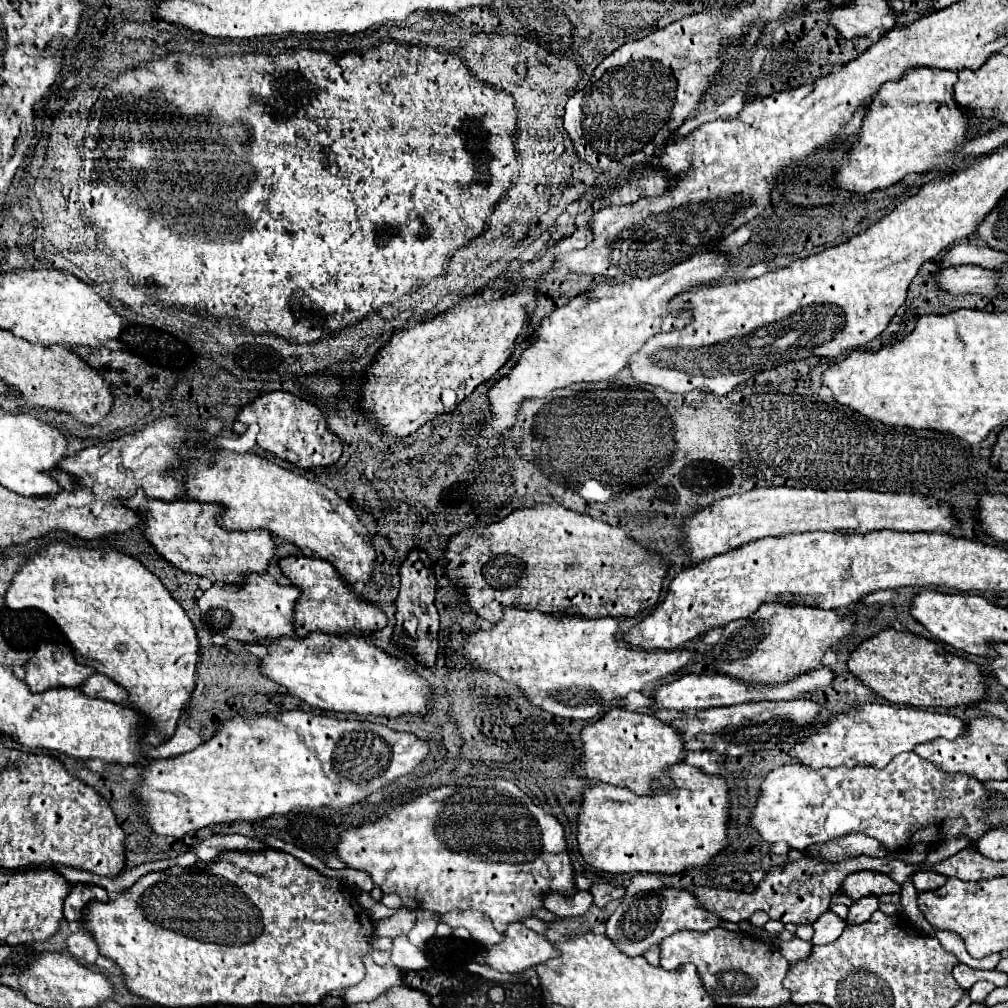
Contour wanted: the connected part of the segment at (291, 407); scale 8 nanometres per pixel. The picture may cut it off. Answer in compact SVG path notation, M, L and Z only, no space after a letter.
M270 392L270 394L258 396L254 402L250 402L238 412L236 422L232 426L234 434L244 434L252 422L260 426L260 432L256 436L256 442L260 444L260 448L276 454L282 460L288 460L290 464L298 468L328 466L340 458L340 452L342 452L340 438L336 438L328 430L322 412L314 404L304 404L304 400L296 398L294 394Z

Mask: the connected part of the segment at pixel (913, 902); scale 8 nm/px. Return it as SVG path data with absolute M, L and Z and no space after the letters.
M909 876L902 884L900 894L900 904L910 922L924 933L929 934L932 930L932 926L924 918L923 914L918 908L918 892L912 884L912 876Z

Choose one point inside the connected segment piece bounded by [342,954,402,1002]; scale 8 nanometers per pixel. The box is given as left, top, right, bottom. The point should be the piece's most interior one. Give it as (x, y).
(378, 979)

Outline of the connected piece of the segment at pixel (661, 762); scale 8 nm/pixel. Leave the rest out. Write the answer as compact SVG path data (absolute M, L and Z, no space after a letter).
M610 708L600 720L584 726L580 740L582 758L578 766L572 768L572 774L628 788L634 794L652 792L652 782L658 782L664 790L668 790L672 780L666 770L684 756L680 734L668 722L662 722L650 714L628 712L624 708Z

